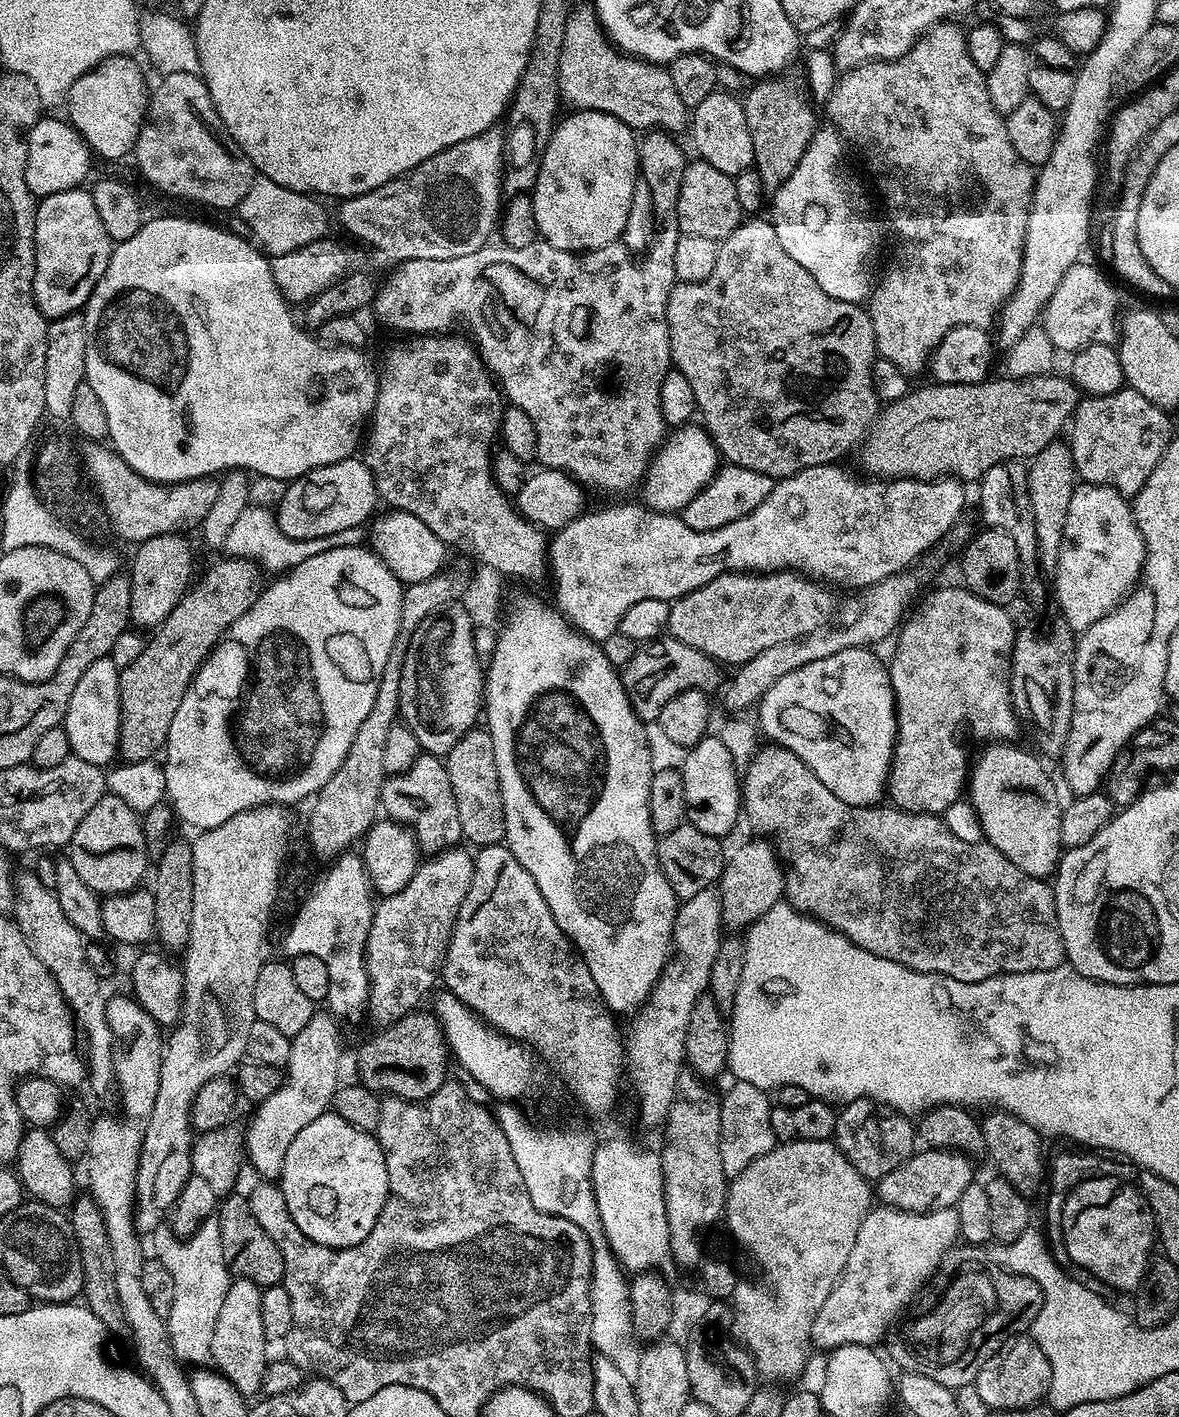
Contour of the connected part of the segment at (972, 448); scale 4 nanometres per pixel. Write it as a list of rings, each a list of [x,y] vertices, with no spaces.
[[[1049,374],[1047,376],[1031,376],[1025,380],[1014,380],[1003,378],[995,380],[989,378],[983,384],[937,384],[928,382],[925,388],[909,391],[908,395],[901,400],[895,400],[893,404],[887,405],[881,411],[873,429],[864,437],[864,443],[859,445],[860,464],[865,468],[867,475],[872,478],[899,478],[902,480],[938,480],[941,478],[955,478],[961,482],[979,481],[980,477],[990,470],[990,466],[998,466],[1007,460],[1027,461],[1029,458],[1038,455],[1043,448],[1050,446],[1057,439],[1060,431],[1069,427],[1072,413],[1076,411],[1077,404],[1082,399],[1082,393],[1067,375]]]

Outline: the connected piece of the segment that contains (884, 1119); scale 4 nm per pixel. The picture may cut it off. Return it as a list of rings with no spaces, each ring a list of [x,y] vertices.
[[[858,1098],[837,1111],[834,1143],[860,1174],[875,1182],[912,1157],[918,1144],[918,1132],[913,1121],[904,1113],[870,1098]]]

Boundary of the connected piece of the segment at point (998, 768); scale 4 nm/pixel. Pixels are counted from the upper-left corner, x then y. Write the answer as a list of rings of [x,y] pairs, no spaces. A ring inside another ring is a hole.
[[[992,742],[987,746],[981,747],[984,748],[980,752],[980,757],[975,757],[974,763],[971,765],[969,774],[968,774],[968,783],[966,785],[966,796],[970,803],[976,807],[976,813],[980,819],[980,825],[984,831],[984,840],[987,843],[993,844],[995,848],[1000,851],[1002,854],[1006,854],[1006,858],[1010,858],[1010,862],[1014,862],[1014,866],[1018,866],[1018,870],[1022,870],[1026,874],[1031,876],[1039,876],[1041,878],[1048,878],[1055,873],[1056,867],[1060,864],[1060,857],[1062,855],[1062,818],[1060,813],[1062,811],[1062,799],[1056,793],[1056,784],[1054,781],[1048,777],[1048,772],[1046,769],[1040,765],[1041,757],[1039,755],[1031,756],[1024,748],[1019,748],[1019,743],[1016,742]]]

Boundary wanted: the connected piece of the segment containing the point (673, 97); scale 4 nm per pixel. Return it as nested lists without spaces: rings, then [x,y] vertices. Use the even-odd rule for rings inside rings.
[[[573,7],[566,22],[566,38],[562,38],[562,52],[558,62],[558,76],[556,82],[560,87],[560,98],[565,105],[569,104],[572,110],[591,110],[605,112],[618,118],[624,125],[633,130],[659,130],[669,134],[680,134],[690,124],[690,110],[678,98],[678,90],[674,90],[674,81],[671,80],[667,67],[658,64],[649,64],[639,56],[622,54],[615,44],[611,43],[604,34],[595,7]]]

